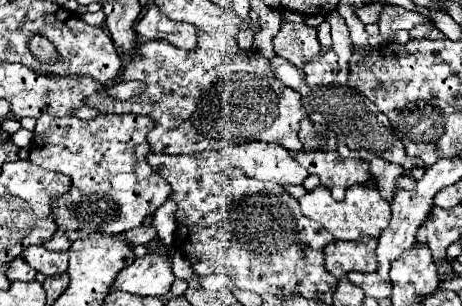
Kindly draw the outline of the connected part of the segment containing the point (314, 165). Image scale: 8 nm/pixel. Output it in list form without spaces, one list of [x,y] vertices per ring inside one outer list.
[[[297,152],[291,156],[309,170],[317,174],[321,184],[327,186],[335,200],[345,196],[345,190],[355,184],[369,184],[373,176],[369,174],[369,162],[365,160],[343,160],[337,152]]]

